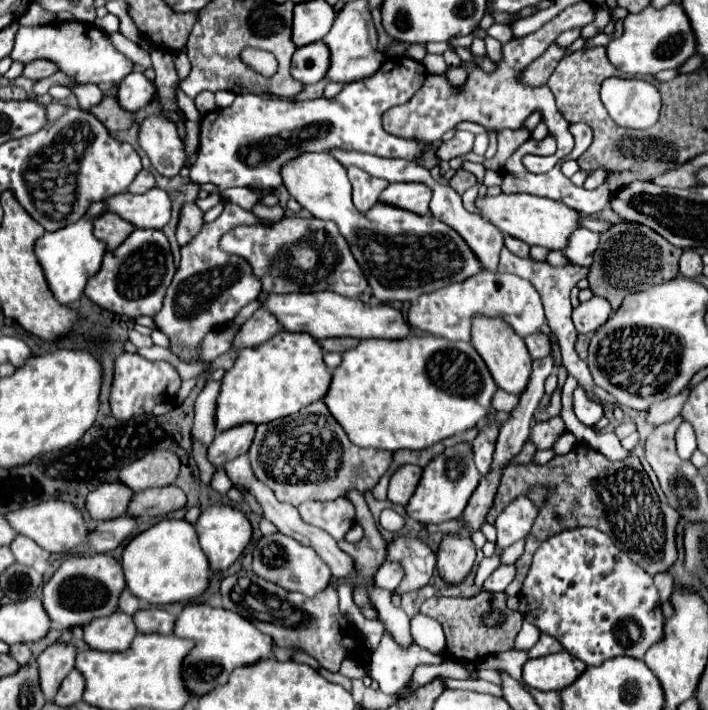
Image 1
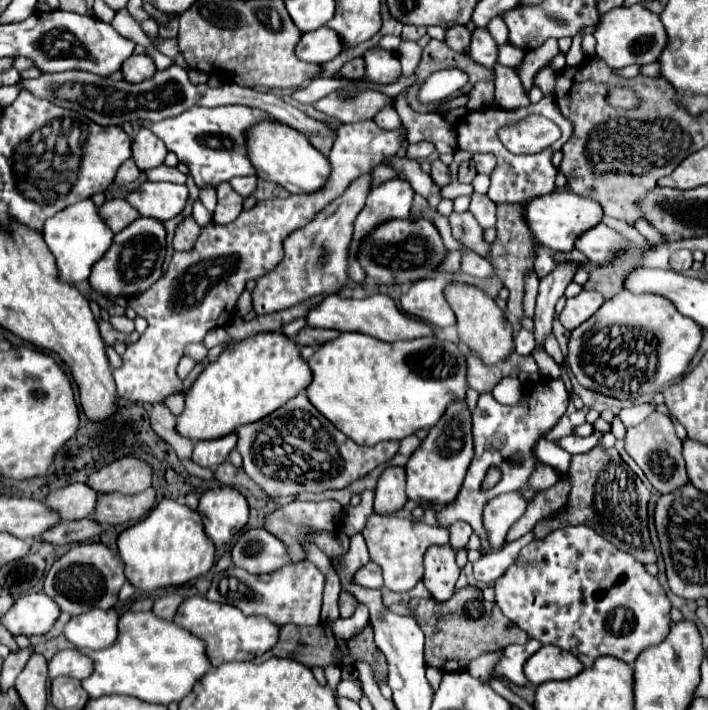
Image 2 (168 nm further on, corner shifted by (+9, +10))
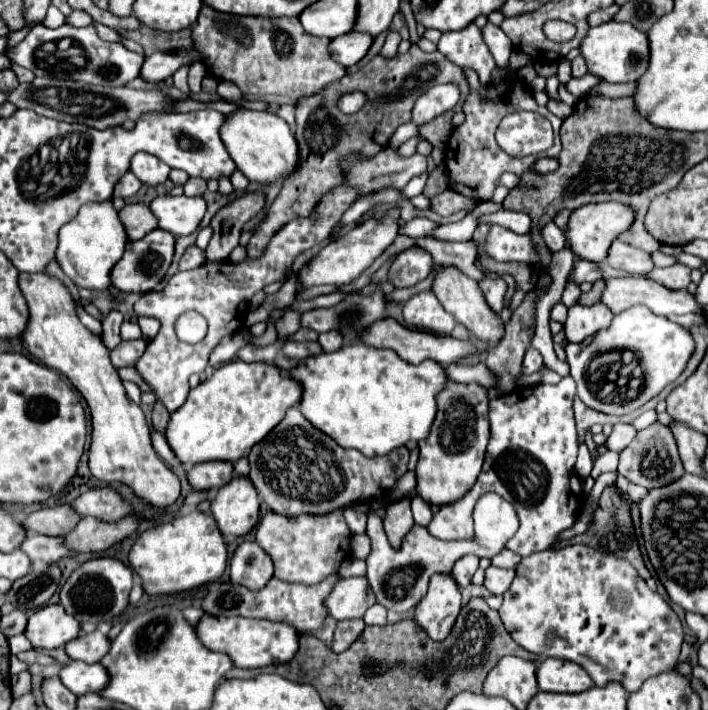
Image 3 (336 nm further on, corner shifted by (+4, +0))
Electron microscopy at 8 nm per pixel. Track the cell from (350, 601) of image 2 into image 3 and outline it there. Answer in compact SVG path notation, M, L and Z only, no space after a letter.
M348 619L348 621L340 621L338 627L336 627L336 633L334 633L334 645L332 645L332 651L334 653L340 653L344 651L364 629L364 619Z

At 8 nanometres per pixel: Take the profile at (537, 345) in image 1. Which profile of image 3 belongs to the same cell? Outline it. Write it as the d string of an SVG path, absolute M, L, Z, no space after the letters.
M528 347L526 355L524 355L522 373L532 375L532 373L536 373L540 367L542 367L542 355L540 355L540 351L538 351L538 349L534 349L534 347Z

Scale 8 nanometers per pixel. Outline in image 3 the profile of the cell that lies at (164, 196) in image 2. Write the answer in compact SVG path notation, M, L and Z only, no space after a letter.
M160 195L152 199L150 209L156 215L160 229L182 237L190 235L200 225L206 211L206 203L202 197Z

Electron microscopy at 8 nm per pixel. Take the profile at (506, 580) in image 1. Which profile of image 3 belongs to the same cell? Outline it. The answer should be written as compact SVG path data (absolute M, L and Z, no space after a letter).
M490 565L486 569L486 579L484 579L484 587L492 593L492 595L504 595L506 589L510 587L514 579L514 571L512 569L500 569Z

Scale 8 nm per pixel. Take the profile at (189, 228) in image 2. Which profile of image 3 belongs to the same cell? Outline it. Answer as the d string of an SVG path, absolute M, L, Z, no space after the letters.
M190 245L184 251L182 259L180 259L180 271L188 271L188 269L194 269L194 267L200 267L204 261L206 261L206 253L200 247Z

